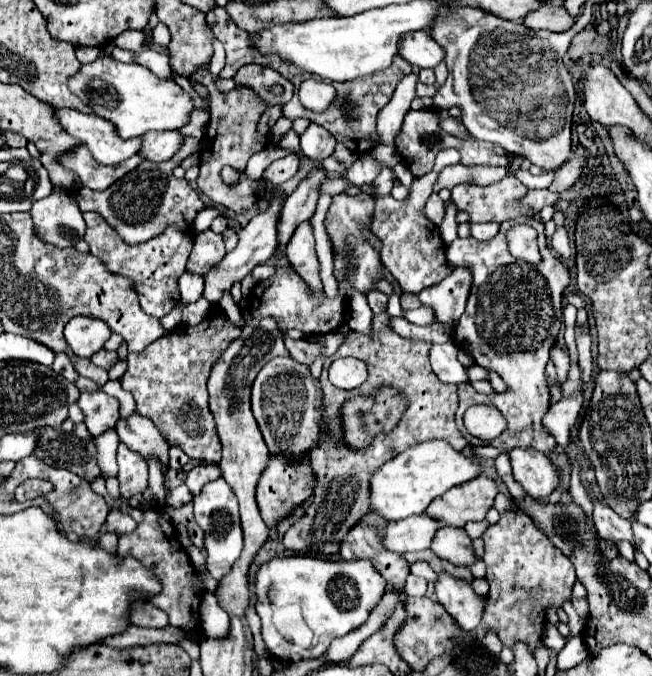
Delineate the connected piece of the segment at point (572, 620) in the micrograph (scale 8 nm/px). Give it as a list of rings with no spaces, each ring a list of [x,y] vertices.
[[[567,601],[565,605],[563,605],[563,611],[567,613],[569,621],[568,626],[570,629],[570,635],[579,636],[584,633],[584,625],[585,621],[583,621],[579,615],[576,613],[575,609],[573,609],[571,601]]]

